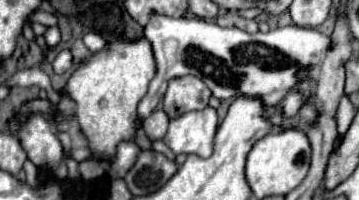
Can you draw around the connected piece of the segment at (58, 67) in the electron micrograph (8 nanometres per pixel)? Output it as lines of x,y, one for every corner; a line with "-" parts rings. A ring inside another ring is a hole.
62,50
57,53
56,58
52,62
52,67
55,73
65,73
73,67
73,57
69,50

